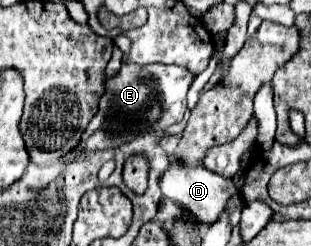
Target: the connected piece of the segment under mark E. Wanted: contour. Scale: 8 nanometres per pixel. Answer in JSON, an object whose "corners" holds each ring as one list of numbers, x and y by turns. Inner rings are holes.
{"corners":[[124,64,120,74,106,80,106,92,100,98,100,110,88,124,82,140,78,146,84,148,116,148,124,142,136,138,138,134,150,130,166,130,168,126,180,122,186,112,186,92,192,86,194,76,180,68,180,66,138,66,138,64],[152,98,160,104,160,114,156,120,148,120,150,102],[134,116,134,118,128,118]]}

